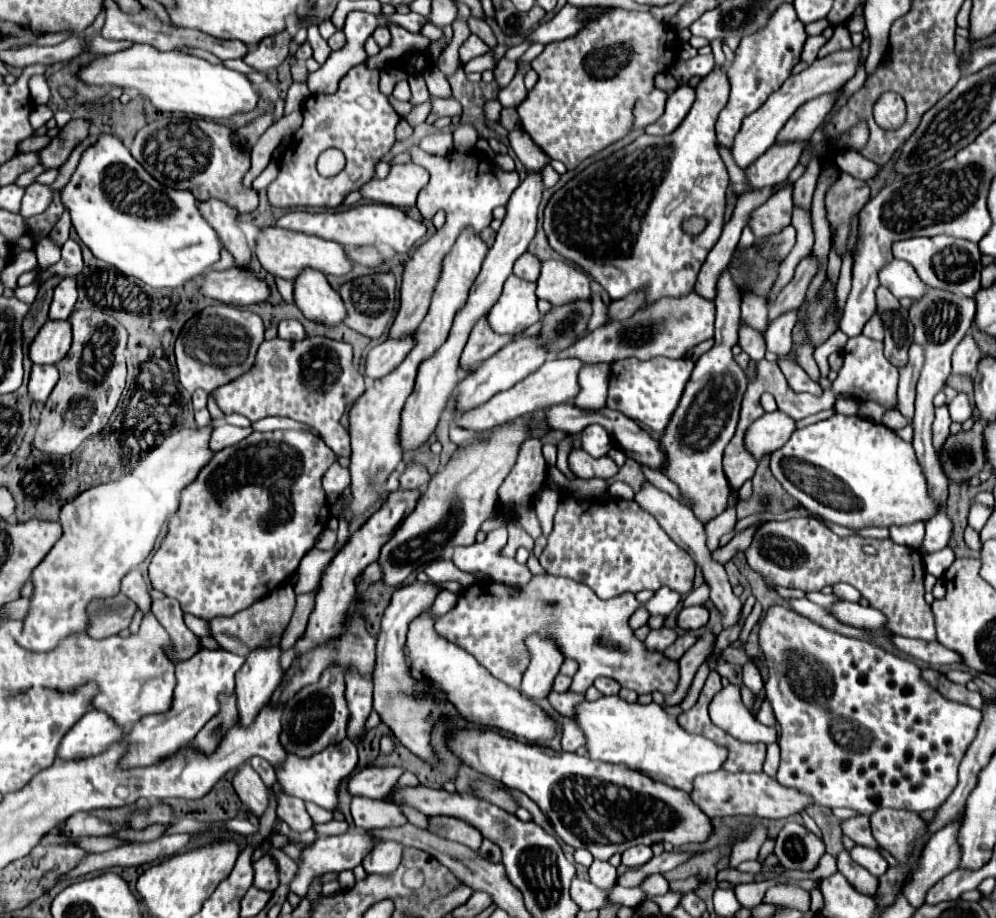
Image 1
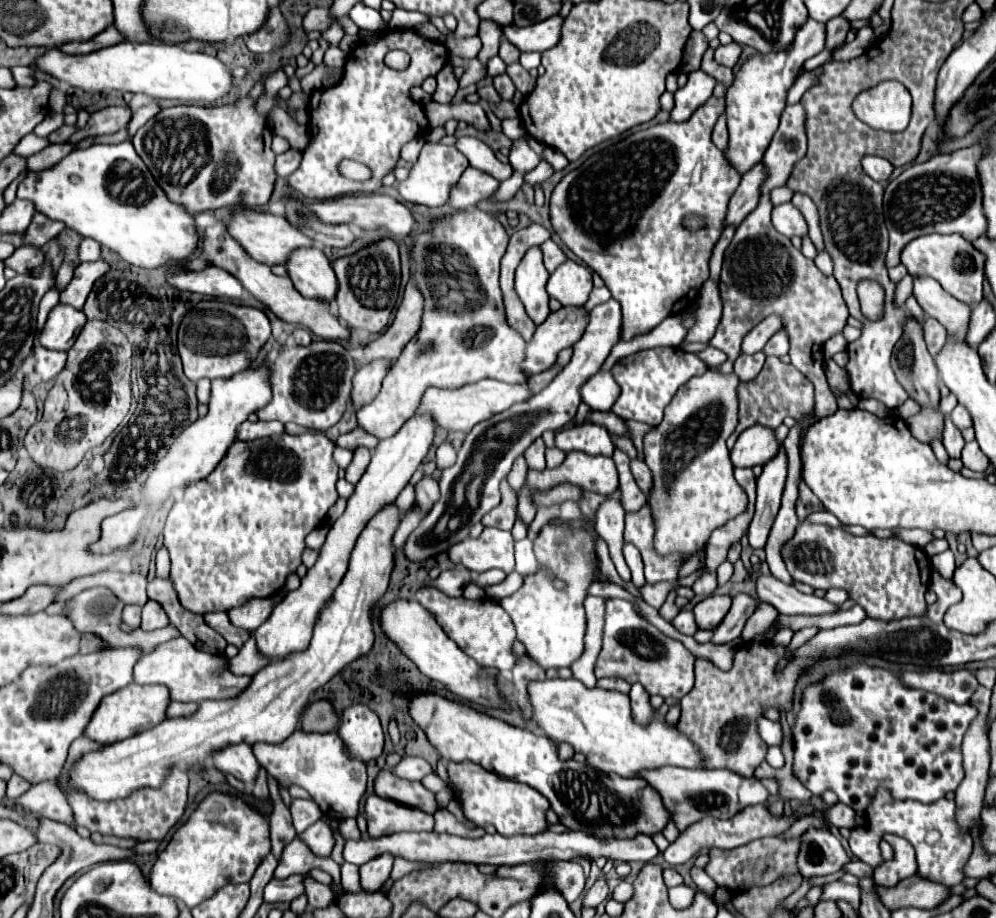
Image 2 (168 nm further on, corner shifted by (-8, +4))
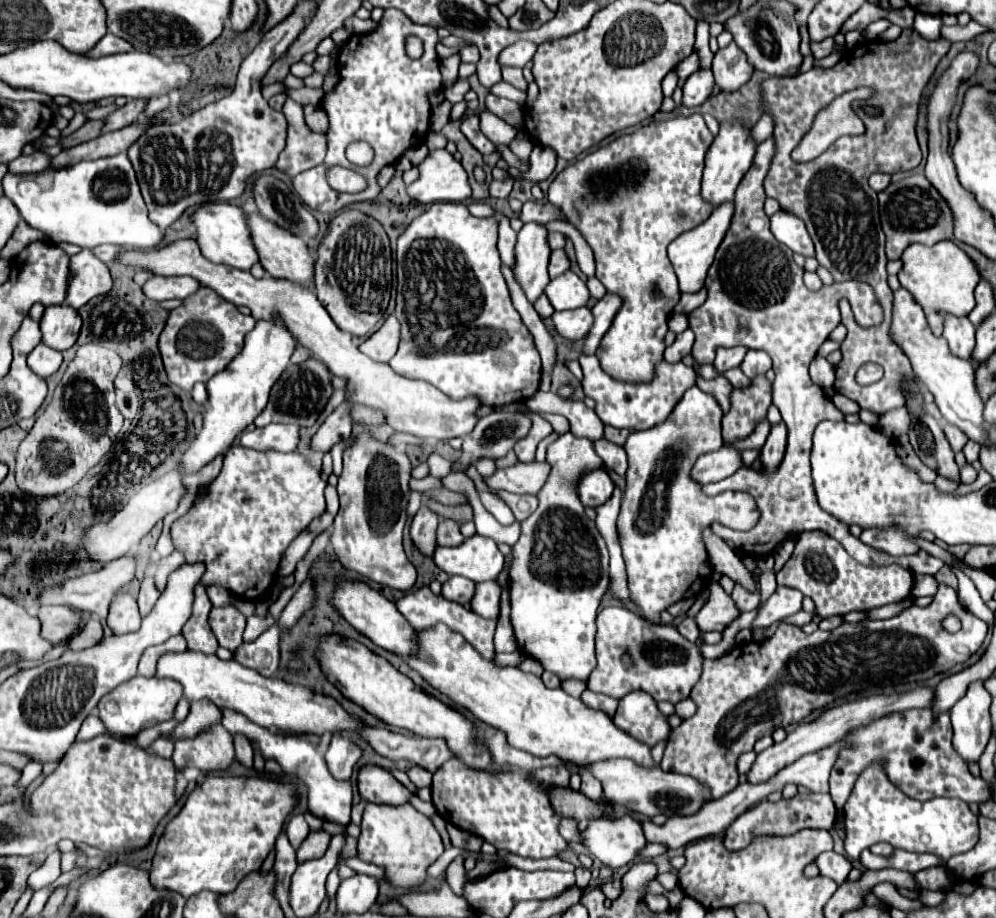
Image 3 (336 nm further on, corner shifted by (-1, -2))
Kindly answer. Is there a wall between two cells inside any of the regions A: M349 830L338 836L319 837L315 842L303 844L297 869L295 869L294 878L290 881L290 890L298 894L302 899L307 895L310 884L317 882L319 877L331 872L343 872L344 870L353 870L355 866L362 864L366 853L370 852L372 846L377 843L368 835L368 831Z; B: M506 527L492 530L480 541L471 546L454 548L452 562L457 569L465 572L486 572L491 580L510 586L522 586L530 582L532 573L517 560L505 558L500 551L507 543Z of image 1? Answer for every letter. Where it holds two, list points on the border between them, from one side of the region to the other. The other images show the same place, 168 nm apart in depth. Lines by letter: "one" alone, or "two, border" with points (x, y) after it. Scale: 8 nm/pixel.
A: one
B: one

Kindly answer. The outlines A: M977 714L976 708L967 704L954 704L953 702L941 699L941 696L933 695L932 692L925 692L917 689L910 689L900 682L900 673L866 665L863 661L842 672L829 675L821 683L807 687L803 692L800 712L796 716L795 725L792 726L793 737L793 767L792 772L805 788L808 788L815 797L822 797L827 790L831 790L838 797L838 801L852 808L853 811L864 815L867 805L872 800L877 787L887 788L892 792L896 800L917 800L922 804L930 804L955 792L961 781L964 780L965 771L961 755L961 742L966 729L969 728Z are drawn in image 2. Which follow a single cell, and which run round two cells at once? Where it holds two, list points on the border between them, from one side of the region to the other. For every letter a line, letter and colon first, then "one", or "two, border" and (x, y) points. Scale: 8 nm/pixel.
A: one

